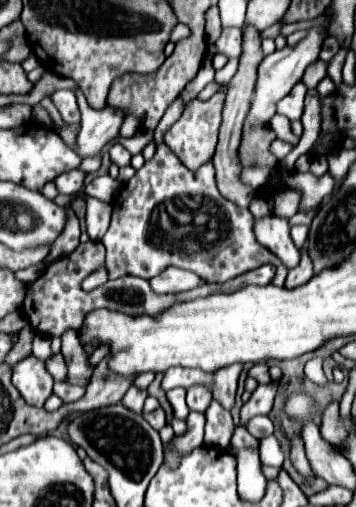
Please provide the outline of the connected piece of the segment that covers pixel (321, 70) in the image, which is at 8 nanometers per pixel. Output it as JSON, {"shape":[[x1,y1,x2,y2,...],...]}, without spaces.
{"shape":[[314,61,314,63,310,63,308,67,306,67,306,71,304,71,304,77,302,77,302,81,304,81,304,85,308,87,308,89,314,89,324,77,326,77,326,69,328,69,328,63,326,61]]}

